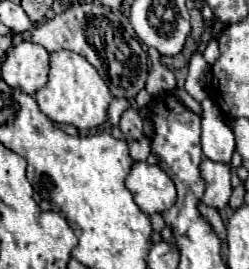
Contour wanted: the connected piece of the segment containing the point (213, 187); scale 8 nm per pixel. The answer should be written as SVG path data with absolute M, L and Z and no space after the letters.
M202 159L200 163L202 179L206 181L206 191L202 203L214 209L224 209L232 195L230 185L230 165L228 163L214 163L210 159Z

